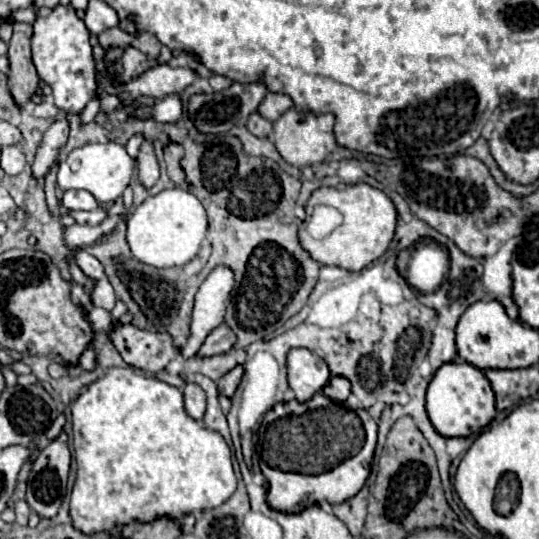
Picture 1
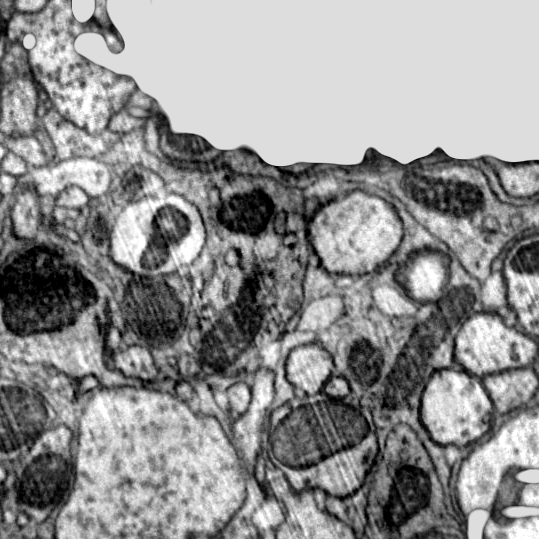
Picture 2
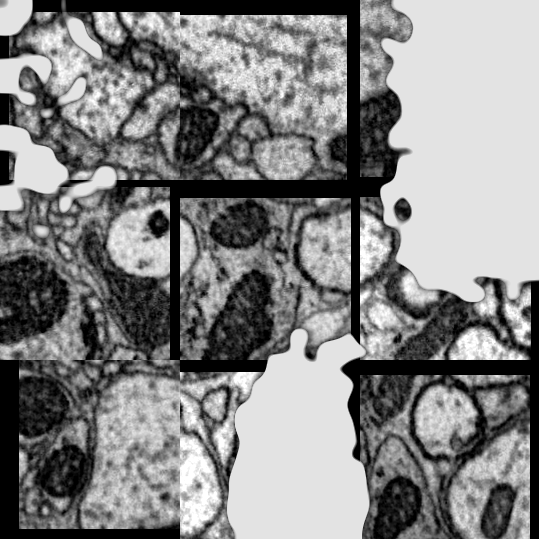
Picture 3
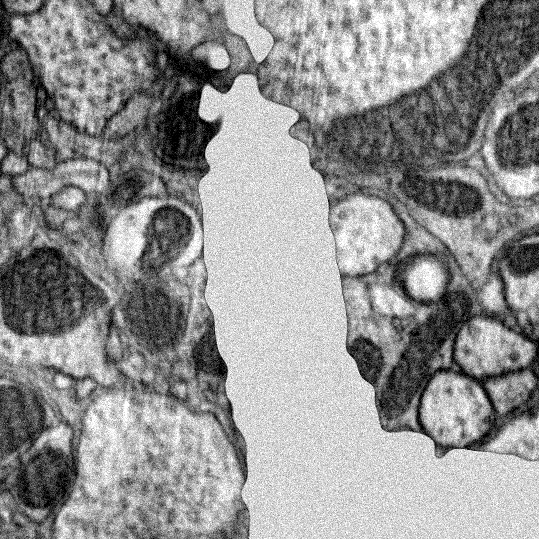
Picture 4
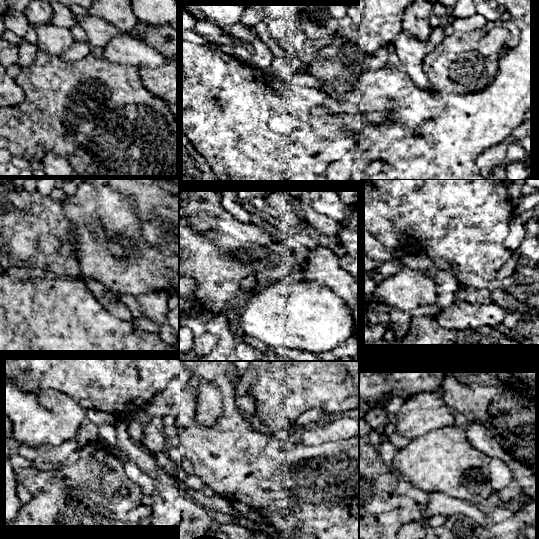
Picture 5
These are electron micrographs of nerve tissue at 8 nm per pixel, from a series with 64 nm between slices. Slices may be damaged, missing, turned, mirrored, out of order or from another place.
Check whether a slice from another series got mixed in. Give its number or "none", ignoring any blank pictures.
5

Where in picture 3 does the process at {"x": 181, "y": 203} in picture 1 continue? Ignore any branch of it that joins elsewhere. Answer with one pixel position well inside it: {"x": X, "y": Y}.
{"x": 137, "y": 249}

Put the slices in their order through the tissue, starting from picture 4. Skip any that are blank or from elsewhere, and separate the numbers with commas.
4, 2, 3, 1

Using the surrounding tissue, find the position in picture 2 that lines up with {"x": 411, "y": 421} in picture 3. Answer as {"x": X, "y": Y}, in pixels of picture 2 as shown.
{"x": 421, "y": 405}

